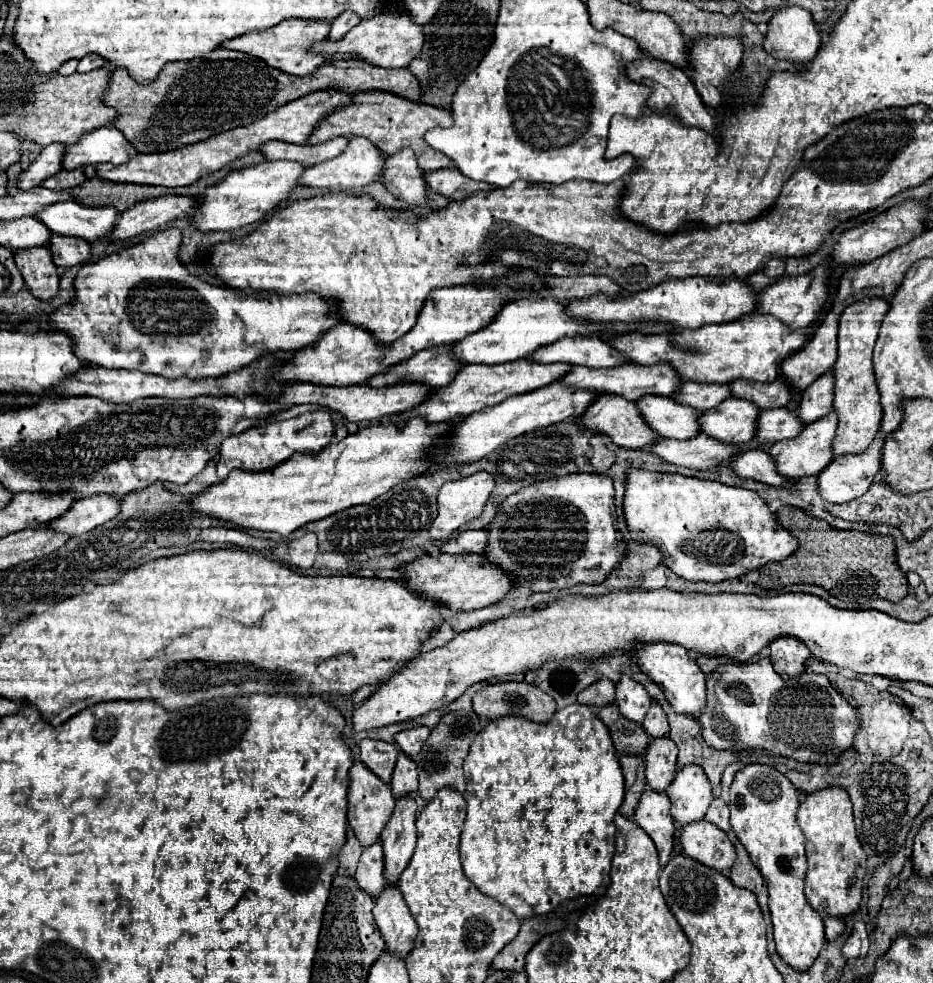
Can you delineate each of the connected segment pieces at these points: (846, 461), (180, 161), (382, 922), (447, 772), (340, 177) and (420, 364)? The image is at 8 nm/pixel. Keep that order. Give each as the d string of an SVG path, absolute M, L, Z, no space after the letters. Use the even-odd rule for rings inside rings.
M878 434L878 438L874 438L874 442L862 454L844 454L842 458L834 458L830 462L830 466L826 466L826 470L822 470L822 474L818 474L820 496L834 504L842 504L842 502L860 498L872 486L874 476L882 468L882 452L880 452L882 446L884 446L884 438Z
M326 90L326 92L314 92L308 96L302 96L294 102L288 102L286 106L280 106L278 110L272 110L266 114L262 120L256 120L248 126L238 126L228 132L216 134L214 138L182 146L178 150L168 150L168 152L158 152L158 154L136 154L132 162L124 162L120 166L112 164L96 164L96 174L102 180L110 182L124 182L124 184L150 184L150 186L186 186L196 182L198 178L220 170L224 164L258 150L264 142L268 140L282 140L290 144L304 144L312 130L318 126L318 122L338 106L346 106L352 102L350 94L338 92L336 90Z
M386 886L384 892L376 898L374 918L382 940L386 942L386 950L404 960L406 954L414 948L418 926L396 886Z
M452 710L448 714L442 716L442 720L438 722L438 726L432 728L432 734L428 736L428 740L424 742L422 750L412 758L418 766L418 776L420 776L420 786L418 786L418 794L430 802L434 798L434 794L444 788L450 786L458 792L466 790L466 776L462 772L462 762L470 750L470 744L474 740L474 736L482 730L480 726L480 718L474 710Z
M354 136L348 140L348 146L342 154L338 154L338 158L332 158L330 162L322 162L322 164L314 164L308 166L302 172L302 178L298 178L300 186L310 186L310 188L320 188L324 192L338 192L338 190L358 190L370 182L376 182L382 174L382 166L384 166L384 156L382 152L366 138Z
M434 346L420 350L410 360L404 360L392 368L388 368L384 374L376 374L368 380L370 386L392 386L400 382L422 382L432 388L446 386L454 374L458 374L462 366L450 358L450 346Z

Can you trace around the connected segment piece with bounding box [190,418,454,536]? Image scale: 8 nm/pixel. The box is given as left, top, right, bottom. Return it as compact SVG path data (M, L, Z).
M390 418L386 426L362 428L336 444L332 442L316 456L294 454L288 462L266 472L234 470L224 482L196 496L190 508L242 528L272 530L288 536L308 522L322 520L350 506L370 504L398 482L428 472L430 464L422 458L422 450L434 446L450 426L454 426L454 422L448 422L448 426L426 426L422 418L412 418L400 428Z

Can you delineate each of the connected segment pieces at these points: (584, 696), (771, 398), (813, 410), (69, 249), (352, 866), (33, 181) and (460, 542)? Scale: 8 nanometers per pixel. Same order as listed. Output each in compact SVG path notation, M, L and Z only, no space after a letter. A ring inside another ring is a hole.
M602 678L600 682L588 686L584 692L580 692L578 702L586 704L586 706L602 708L602 706L614 702L614 690L616 690L616 684L610 682L608 678Z
M736 380L730 384L732 396L746 398L754 402L760 410L772 410L772 408L784 408L790 402L790 388L784 380L774 380L768 384L750 382L750 380Z
M828 370L804 392L802 402L798 406L798 416L802 422L810 424L826 416L832 410L832 402L834 402L834 372Z
M56 236L50 238L50 248L54 254L54 264L60 268L72 268L84 264L90 258L90 244L82 238L66 238Z
M348 828L346 844L342 846L342 850L340 850L340 854L338 854L338 860L340 860L338 874L342 874L342 876L354 876L360 854L362 854L362 846L360 846L358 838L354 836L354 832Z
M50 144L44 146L42 152L26 170L20 172L18 176L18 188L20 190L30 190L38 186L42 180L58 174L62 170L62 156L64 156L64 146L62 144Z
M464 530L440 546L444 554L482 554L486 548L486 530Z

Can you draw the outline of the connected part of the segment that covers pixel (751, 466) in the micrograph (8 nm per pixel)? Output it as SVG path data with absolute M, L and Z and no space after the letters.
M746 450L734 456L734 462L730 462L730 468L742 478L752 478L776 488L790 488L794 484L794 480L782 478L782 474L778 474L774 460L766 450Z

